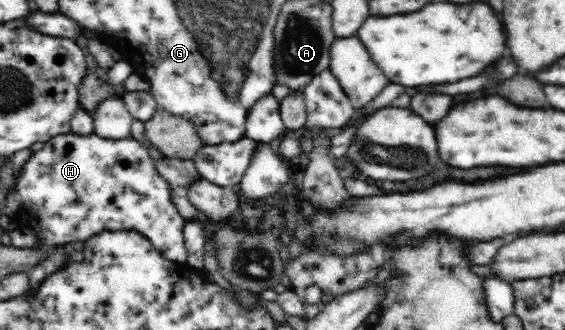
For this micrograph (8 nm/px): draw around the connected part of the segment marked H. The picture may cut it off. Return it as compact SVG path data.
M73 132L52 136L52 139L44 143L44 147L42 147L40 151L33 153L23 165L20 175L18 176L18 183L16 183L16 191L18 191L18 195L20 195L20 201L22 201L24 209L34 217L34 225L32 225L32 227L36 229L36 233L40 233L40 237L42 237L40 241L42 241L44 247L50 247L50 245L64 245L64 243L71 244L74 243L74 241L78 241L78 239L86 241L92 236L100 234L102 231L136 230L139 231L140 234L144 234L167 260L186 264L188 254L183 238L184 217L180 215L178 208L170 202L171 188L171 185L166 182L166 180L162 179L160 174L158 174L158 170L154 168L152 158L150 158L148 154L146 145L142 145L140 141L136 141L132 137L121 140L111 140L102 138L102 136L96 134L76 135Z

